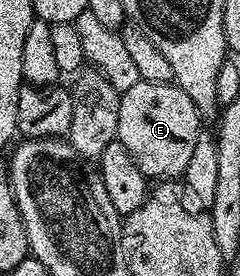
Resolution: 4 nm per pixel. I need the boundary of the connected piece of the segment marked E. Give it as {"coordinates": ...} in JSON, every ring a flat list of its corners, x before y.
{"coordinates":[[139,80,133,87,121,93,119,99,119,131,117,140,133,155,133,163,149,179,155,177,182,178,193,147,201,132,199,108,174,83,149,83]]}

